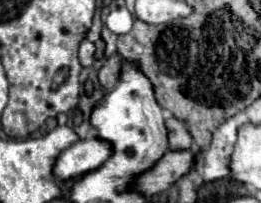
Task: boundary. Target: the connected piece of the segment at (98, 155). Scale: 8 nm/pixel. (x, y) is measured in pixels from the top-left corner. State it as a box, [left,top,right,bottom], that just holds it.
[53,139,113,181]

